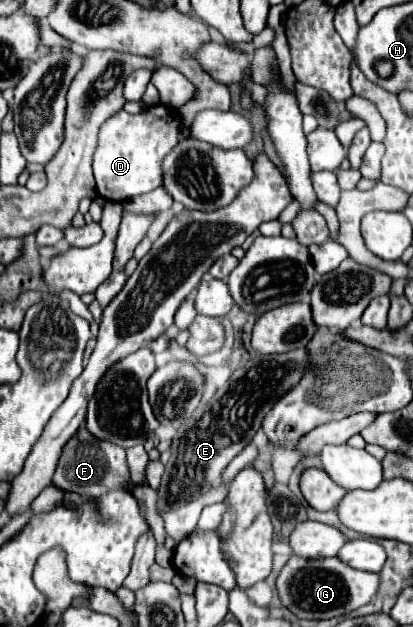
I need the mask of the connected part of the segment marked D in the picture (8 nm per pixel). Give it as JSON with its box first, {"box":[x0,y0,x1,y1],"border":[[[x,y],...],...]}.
{"box":[92,105,181,201],"border":[[[153,105],[153,107],[145,107],[141,113],[137,115],[129,115],[123,109],[119,113],[115,113],[111,119],[107,119],[101,125],[99,131],[99,147],[95,151],[93,157],[92,170],[96,181],[96,190],[99,196],[107,201],[127,201],[131,197],[149,193],[157,187],[161,187],[161,163],[165,159],[165,155],[169,155],[169,151],[173,151],[173,147],[179,143],[179,131],[181,131],[181,117],[177,109],[169,109],[165,105]]]}

